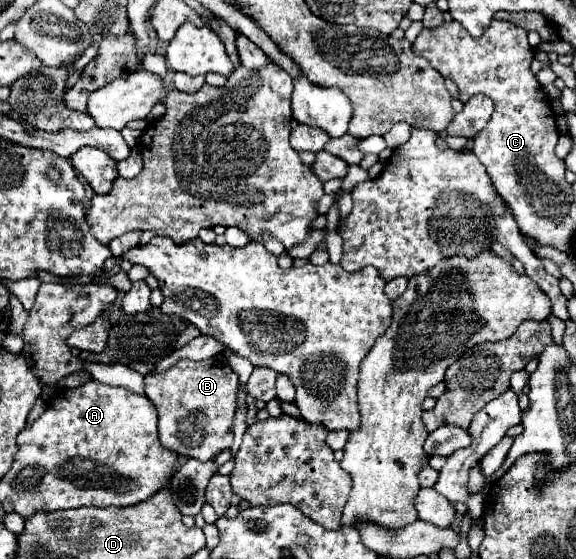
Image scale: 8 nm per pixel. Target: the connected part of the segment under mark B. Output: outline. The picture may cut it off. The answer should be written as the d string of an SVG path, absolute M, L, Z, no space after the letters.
M213 356L209 360L179 360L167 372L145 376L145 396L155 404L159 414L159 440L169 450L197 460L215 458L221 450L233 444L233 414L237 408L237 374L229 368L225 356Z

